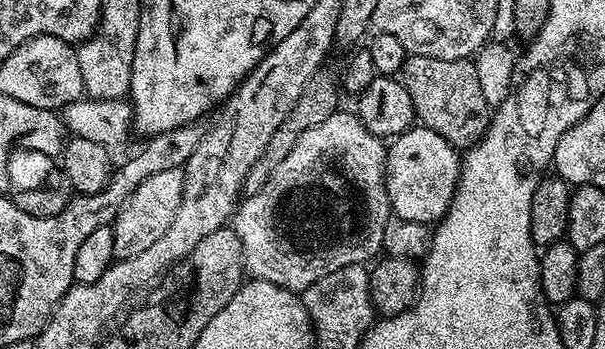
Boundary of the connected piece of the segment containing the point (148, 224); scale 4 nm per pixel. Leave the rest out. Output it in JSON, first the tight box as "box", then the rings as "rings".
{"box":[111,169,185,258],"rings":[[[168,169],[151,175],[151,179],[135,187],[135,191],[125,199],[119,215],[111,223],[114,233],[114,258],[130,257],[139,255],[139,251],[147,251],[147,247],[151,247],[151,243],[155,243],[159,235],[163,235],[167,227],[171,227],[175,213],[179,211],[184,182],[185,175],[181,169]]]}

